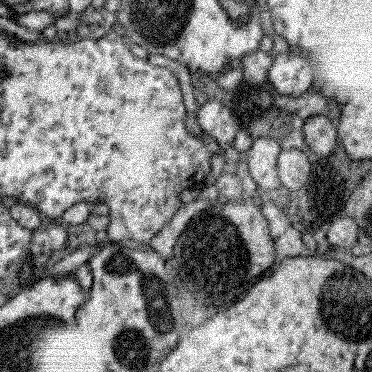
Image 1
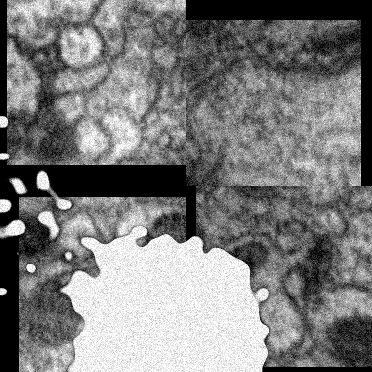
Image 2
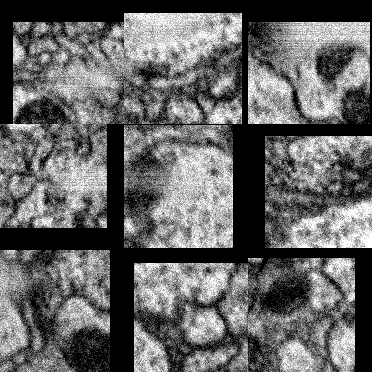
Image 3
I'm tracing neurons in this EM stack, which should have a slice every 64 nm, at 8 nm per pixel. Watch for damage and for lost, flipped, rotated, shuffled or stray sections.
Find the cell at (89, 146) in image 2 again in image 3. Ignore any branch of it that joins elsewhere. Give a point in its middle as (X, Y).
(324, 295)

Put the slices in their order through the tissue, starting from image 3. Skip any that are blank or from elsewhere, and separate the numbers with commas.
3, 2, 1

